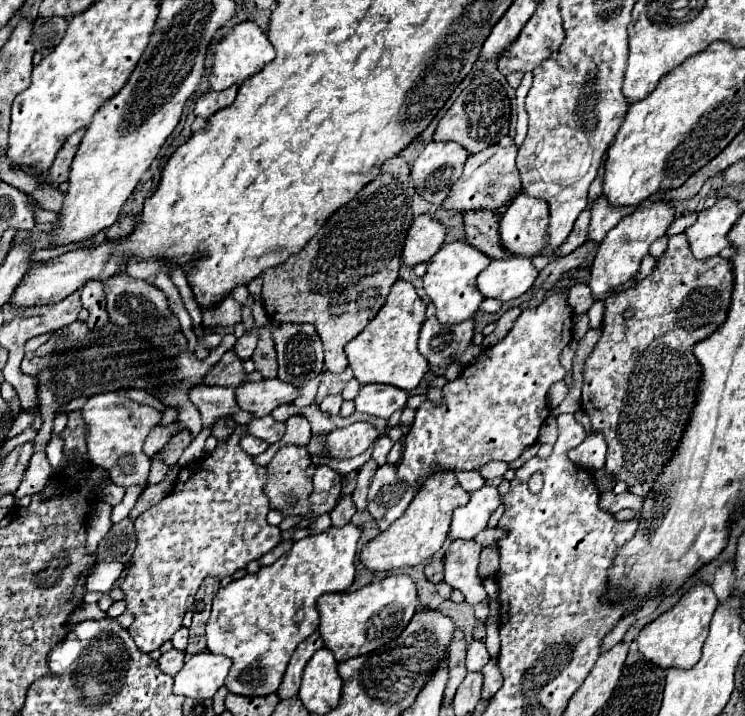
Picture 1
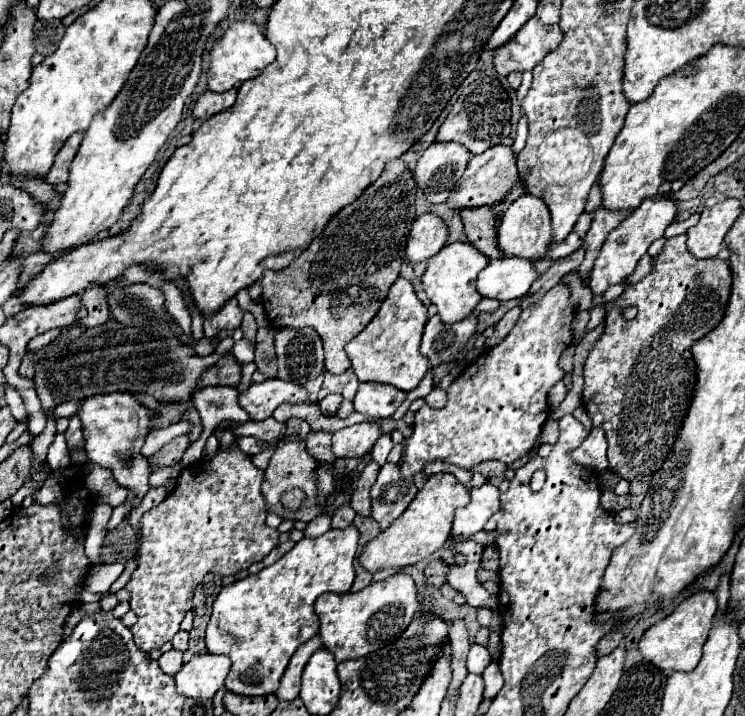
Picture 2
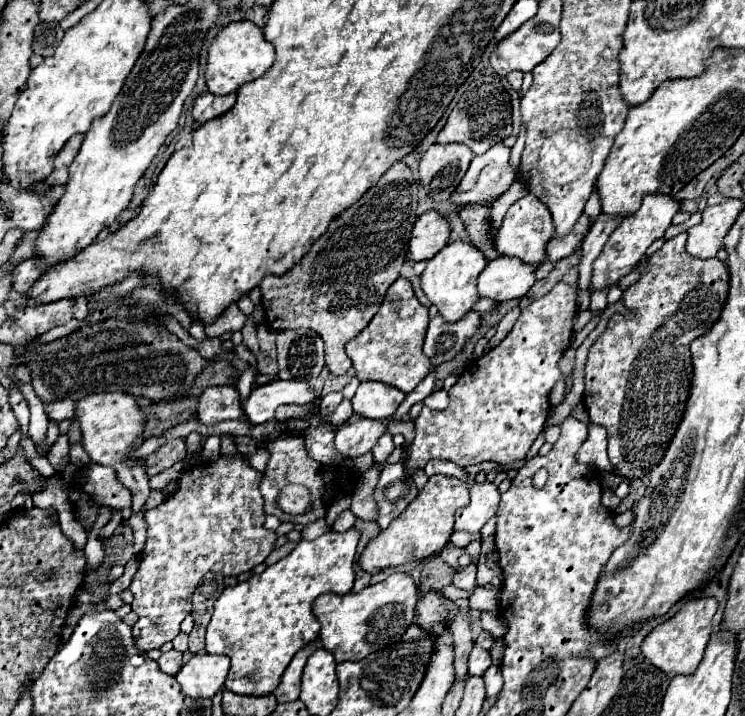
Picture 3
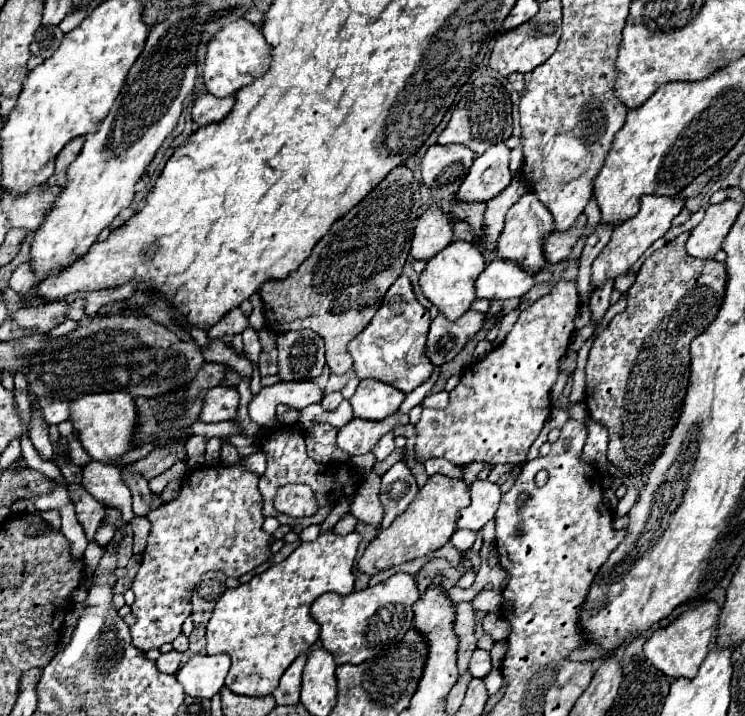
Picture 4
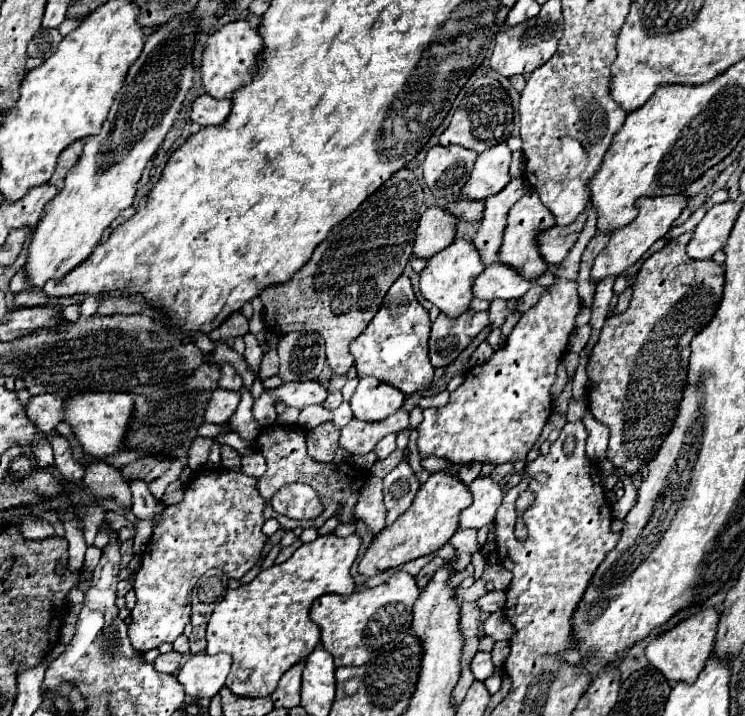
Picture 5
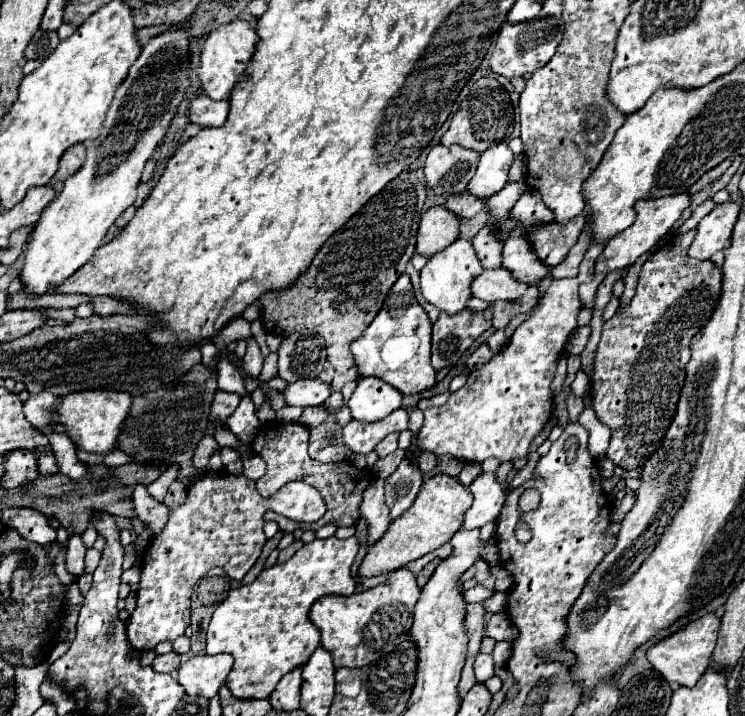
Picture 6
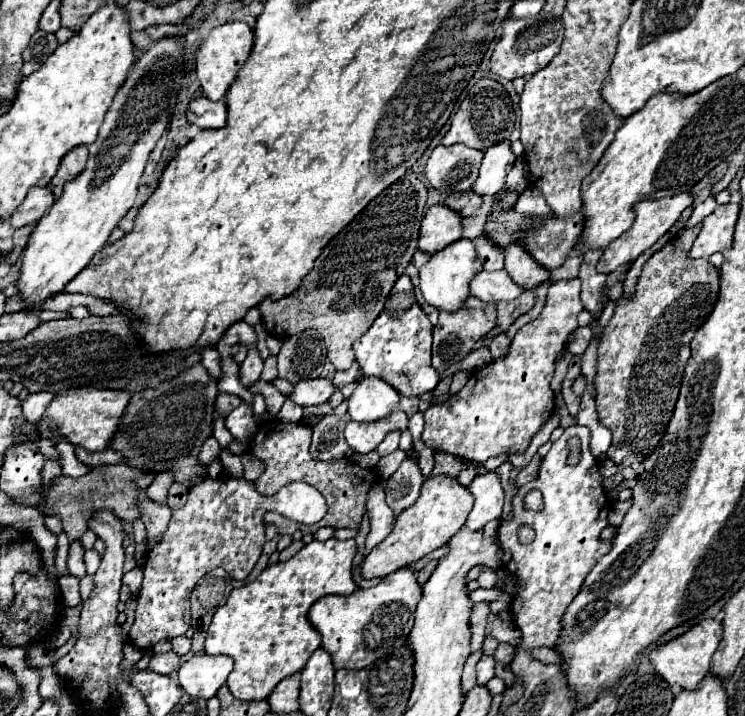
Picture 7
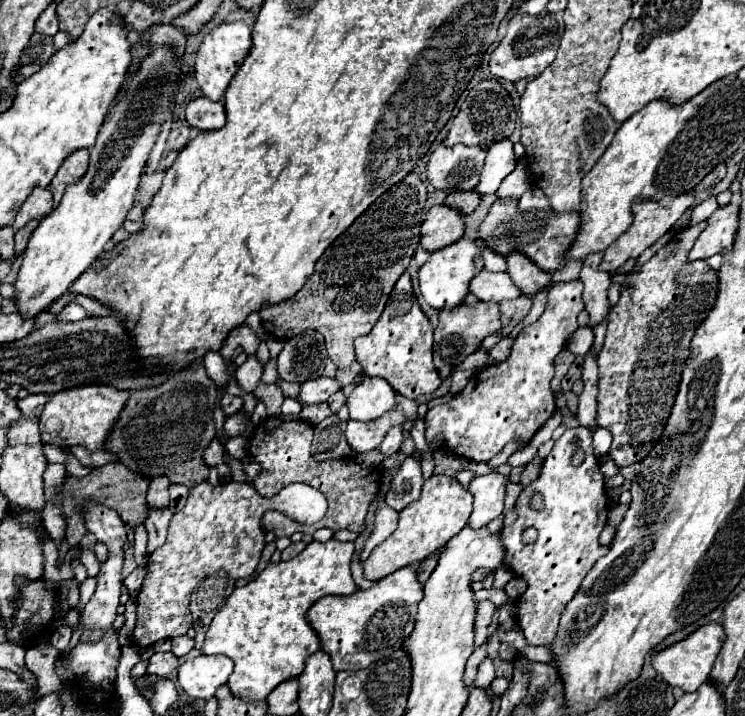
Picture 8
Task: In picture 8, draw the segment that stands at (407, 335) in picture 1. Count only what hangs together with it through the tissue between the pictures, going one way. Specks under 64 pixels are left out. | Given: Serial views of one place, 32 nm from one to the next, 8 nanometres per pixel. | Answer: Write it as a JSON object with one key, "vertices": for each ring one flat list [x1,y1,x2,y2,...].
{"vertices":[[404,272,396,282,374,330,354,340,356,360,362,364,366,376,378,376,388,380,396,394,402,394,406,398,434,394,442,384,442,378,432,362,432,332,432,324,420,310,418,300,414,296,410,276]]}

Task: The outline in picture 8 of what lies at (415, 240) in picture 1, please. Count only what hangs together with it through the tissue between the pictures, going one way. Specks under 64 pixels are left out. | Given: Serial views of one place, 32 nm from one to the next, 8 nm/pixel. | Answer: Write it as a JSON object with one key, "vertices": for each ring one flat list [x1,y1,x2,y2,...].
{"vertices":[[432,206,424,224,422,224,422,238,420,246,426,248,428,252,440,250,464,236,464,216,446,206]]}

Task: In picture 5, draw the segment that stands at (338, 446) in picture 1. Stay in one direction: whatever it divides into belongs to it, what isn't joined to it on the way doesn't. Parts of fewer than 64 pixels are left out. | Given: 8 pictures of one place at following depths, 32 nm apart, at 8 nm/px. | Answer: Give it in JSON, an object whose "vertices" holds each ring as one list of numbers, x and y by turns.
{"vertices":[[402,408,388,416,386,420,380,420,378,424,368,424,360,420,352,420,342,428,340,444,352,454,368,454,374,450,374,446,392,432,400,432,408,428,408,412]]}

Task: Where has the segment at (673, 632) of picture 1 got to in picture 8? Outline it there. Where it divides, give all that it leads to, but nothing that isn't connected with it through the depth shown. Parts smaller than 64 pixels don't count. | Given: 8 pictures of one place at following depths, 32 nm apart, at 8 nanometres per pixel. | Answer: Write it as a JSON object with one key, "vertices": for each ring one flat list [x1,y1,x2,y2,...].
{"vertices":[[708,624,708,626,702,626,700,630,696,630,694,634,690,634,686,640,662,650,662,652,656,652,652,656,652,664,656,668,656,672,670,684,670,686,676,686,684,692,696,692,700,684,704,684,714,668,714,662,716,662,716,656,724,644,726,636,724,636,724,628,720,624]]}

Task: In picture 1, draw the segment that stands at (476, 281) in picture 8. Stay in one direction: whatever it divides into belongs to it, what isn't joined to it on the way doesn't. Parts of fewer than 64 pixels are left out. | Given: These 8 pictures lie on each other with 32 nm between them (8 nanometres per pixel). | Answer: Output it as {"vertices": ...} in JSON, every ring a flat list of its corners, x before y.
{"vertices":[[510,256,492,260,478,276,478,290,484,298,498,298,502,302,512,300,528,292,538,276,530,258]]}

